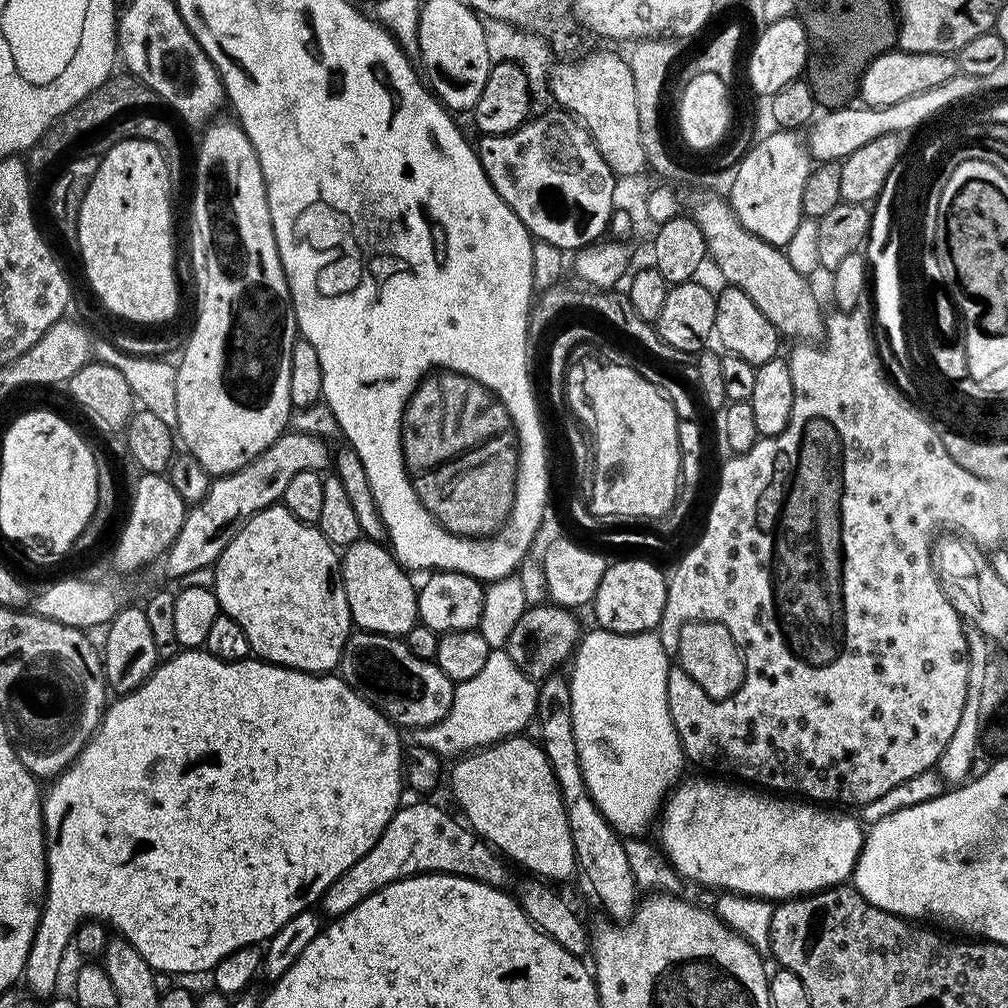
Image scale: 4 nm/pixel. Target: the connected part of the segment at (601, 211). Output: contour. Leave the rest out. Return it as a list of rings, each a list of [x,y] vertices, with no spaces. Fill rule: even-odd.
[[[555,110],[545,116],[529,119],[517,132],[508,136],[480,136],[478,155],[484,173],[490,178],[494,190],[518,214],[518,218],[528,227],[537,241],[572,254],[590,244],[595,244],[605,235],[608,223],[614,217],[614,186],[616,173],[606,166],[602,154],[594,146],[584,125],[571,112]]]

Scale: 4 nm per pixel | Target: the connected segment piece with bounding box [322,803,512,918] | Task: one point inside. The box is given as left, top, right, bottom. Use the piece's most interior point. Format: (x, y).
(420, 838)

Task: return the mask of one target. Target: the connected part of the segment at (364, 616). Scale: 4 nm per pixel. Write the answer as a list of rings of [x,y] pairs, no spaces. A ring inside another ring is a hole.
[[[362,538],[340,556],[340,581],[346,590],[353,625],[366,632],[403,638],[418,622],[416,614],[417,585],[409,573],[381,541]]]

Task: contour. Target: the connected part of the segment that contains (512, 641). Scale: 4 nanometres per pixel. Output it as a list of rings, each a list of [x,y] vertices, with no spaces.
[[[543,602],[528,606],[521,618],[510,632],[506,650],[510,658],[531,680],[543,682],[546,677],[553,675],[557,670],[573,659],[574,653],[582,639],[582,627],[576,621],[575,611],[561,608],[559,604]]]

